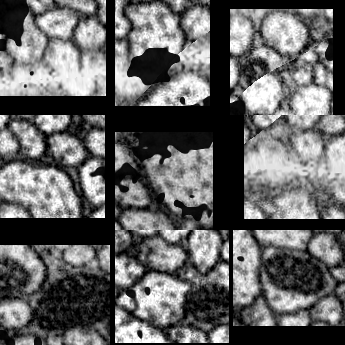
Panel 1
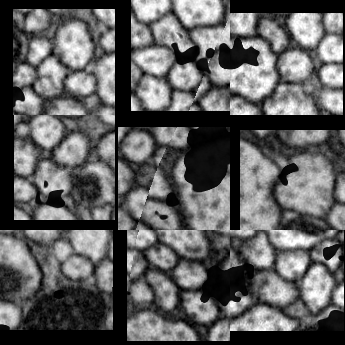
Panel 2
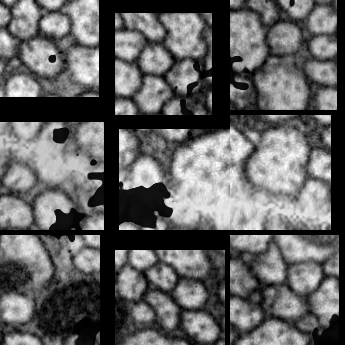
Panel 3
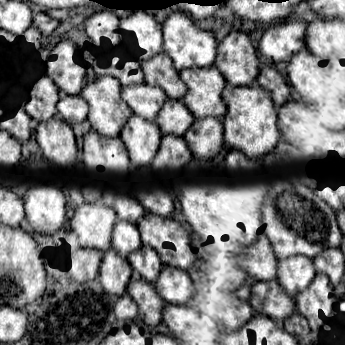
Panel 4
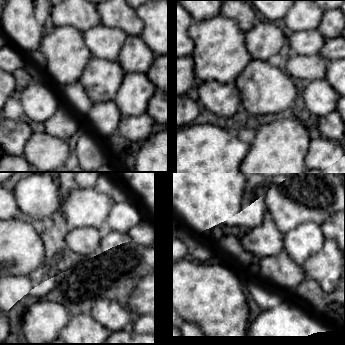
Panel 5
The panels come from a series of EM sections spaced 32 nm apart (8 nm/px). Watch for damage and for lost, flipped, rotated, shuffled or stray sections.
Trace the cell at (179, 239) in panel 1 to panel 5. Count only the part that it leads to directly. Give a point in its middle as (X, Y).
(303, 241)

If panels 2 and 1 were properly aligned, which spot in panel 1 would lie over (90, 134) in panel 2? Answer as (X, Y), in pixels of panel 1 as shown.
(250, 18)

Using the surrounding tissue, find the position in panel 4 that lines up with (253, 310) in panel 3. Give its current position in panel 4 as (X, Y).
(242, 307)

